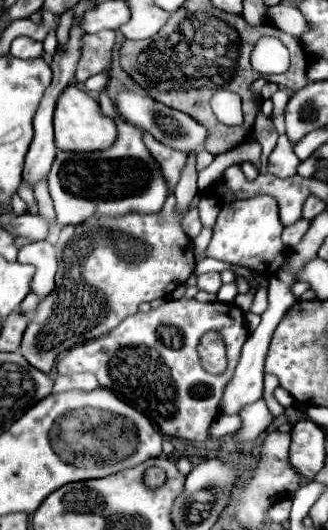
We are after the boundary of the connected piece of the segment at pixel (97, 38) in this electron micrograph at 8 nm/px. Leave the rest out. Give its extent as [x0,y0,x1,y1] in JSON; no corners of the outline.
[75,31,115,83]

